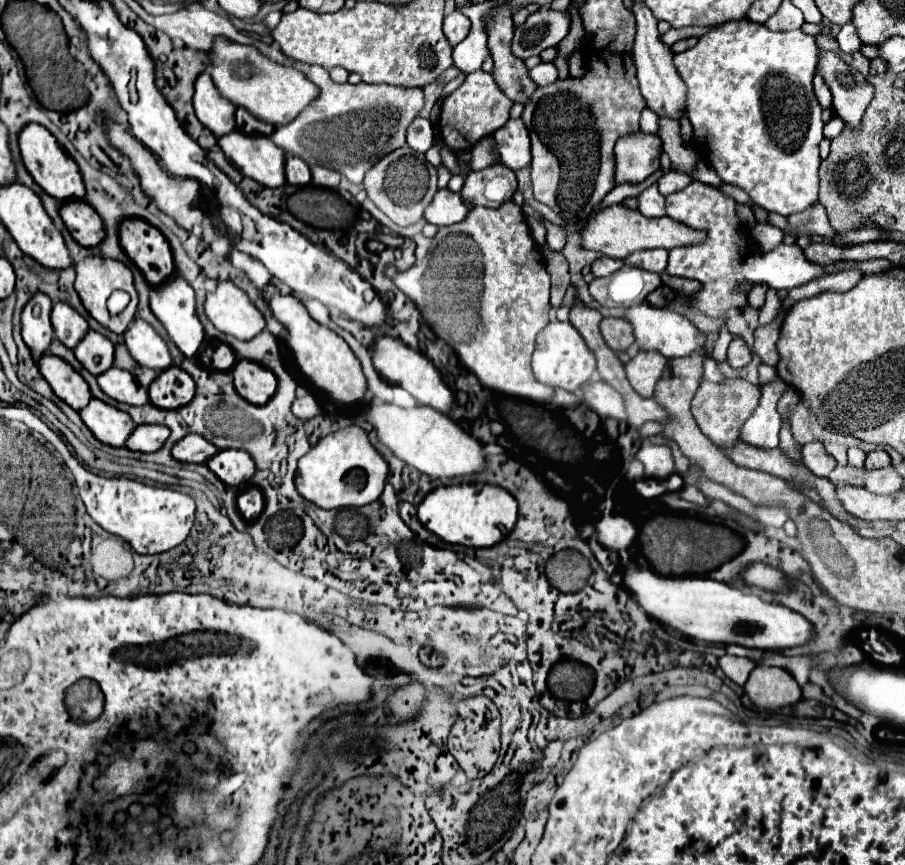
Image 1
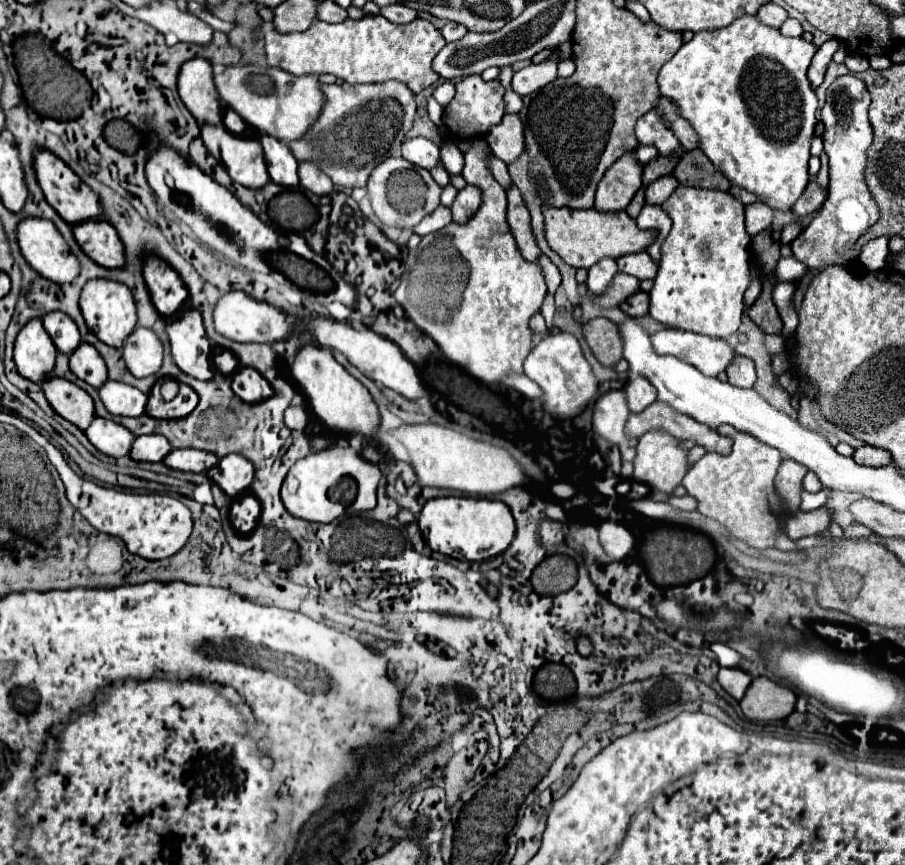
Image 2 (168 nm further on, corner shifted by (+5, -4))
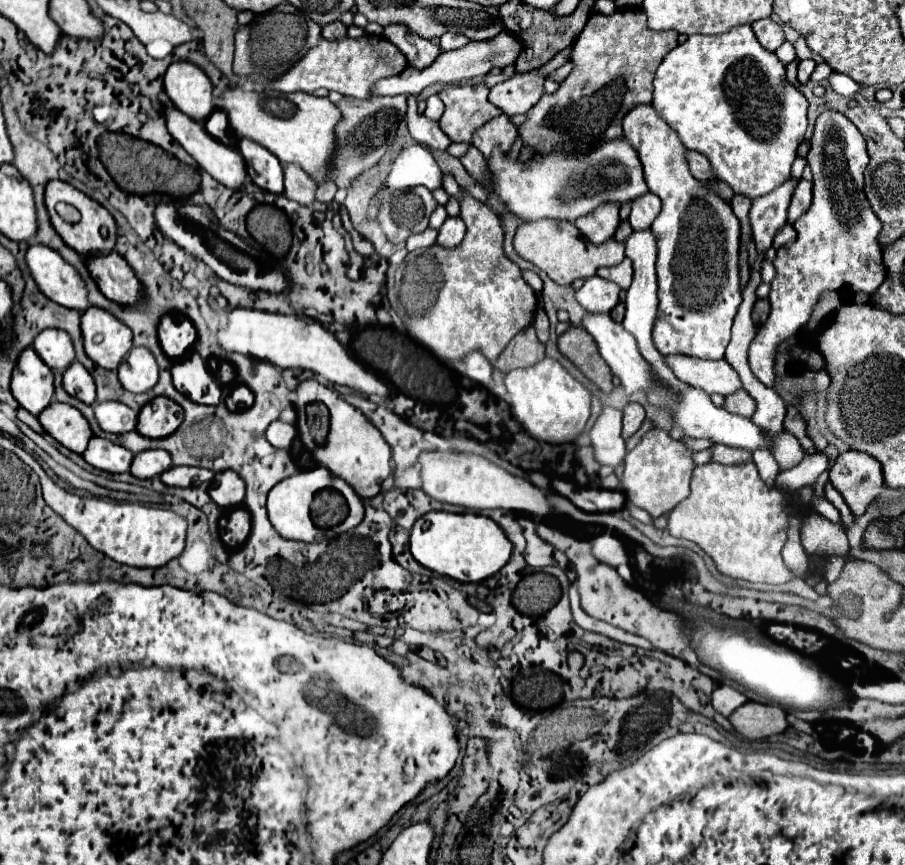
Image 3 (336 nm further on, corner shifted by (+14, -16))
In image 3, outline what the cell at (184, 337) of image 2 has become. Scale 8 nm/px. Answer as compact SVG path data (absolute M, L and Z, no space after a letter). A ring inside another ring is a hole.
M194 350L188 358L180 358L172 362L172 378L178 392L198 404L216 406L222 398L220 382L213 376L200 354Z

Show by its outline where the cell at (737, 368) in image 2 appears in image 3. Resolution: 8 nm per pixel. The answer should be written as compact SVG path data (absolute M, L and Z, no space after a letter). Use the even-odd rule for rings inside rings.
M744 388L736 390L734 394L726 396L724 400L726 400L726 406L724 406L724 408L726 408L728 412L736 412L736 414L740 414L740 416L752 416L752 414L754 414L756 404L754 404L752 396L750 396Z

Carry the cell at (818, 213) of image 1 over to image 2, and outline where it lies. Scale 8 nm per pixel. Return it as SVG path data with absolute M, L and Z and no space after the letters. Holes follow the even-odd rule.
M811 178L809 180L809 188L801 194L801 200L797 200L797 204L795 204L795 214L799 218L803 218L807 214L813 214L813 210L817 210L823 202L825 202L825 192L817 184L817 180Z

